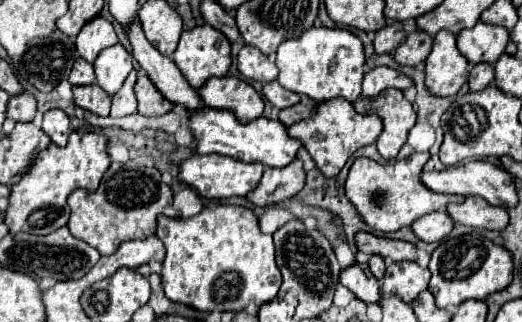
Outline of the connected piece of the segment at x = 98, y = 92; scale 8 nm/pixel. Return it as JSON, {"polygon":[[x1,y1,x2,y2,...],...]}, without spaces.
{"polygon":[[96,83,92,85,80,85,80,87,74,87,74,103,82,109,88,109,96,115,108,115,110,113,110,101,112,97,102,91,102,87,98,87]]}

